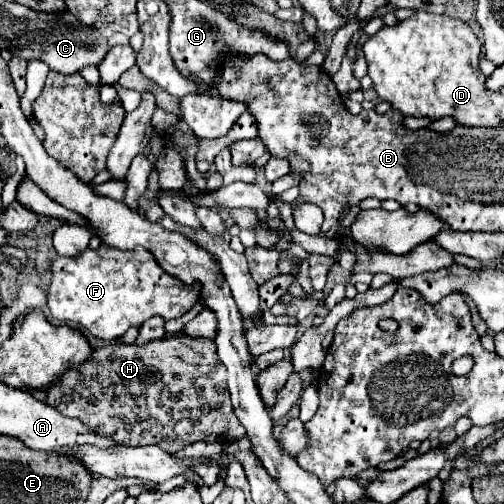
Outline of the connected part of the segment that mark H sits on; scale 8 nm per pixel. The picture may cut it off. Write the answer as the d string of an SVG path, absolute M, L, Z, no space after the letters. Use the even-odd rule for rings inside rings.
M170 335L166 339L160 341L148 341L148 345L126 345L126 343L118 343L118 341L110 341L98 349L92 351L92 357L88 361L84 361L84 365L78 365L76 369L68 369L68 373L64 373L64 377L60 377L58 381L54 381L48 389L46 389L46 405L56 407L56 411L60 411L66 417L72 419L80 419L84 421L84 425L88 425L88 429L96 429L96 433L100 433L102 437L112 437L114 441L120 441L120 445L128 445L128 447L140 447L140 445L158 445L160 449L164 449L166 453L176 453L186 445L192 445L196 441L206 441L206 443L230 443L236 439L242 439L246 435L246 429L240 425L228 395L224 395L224 385L222 385L222 373L220 373L220 361L216 357L216 343L210 339L194 339L188 335Z

